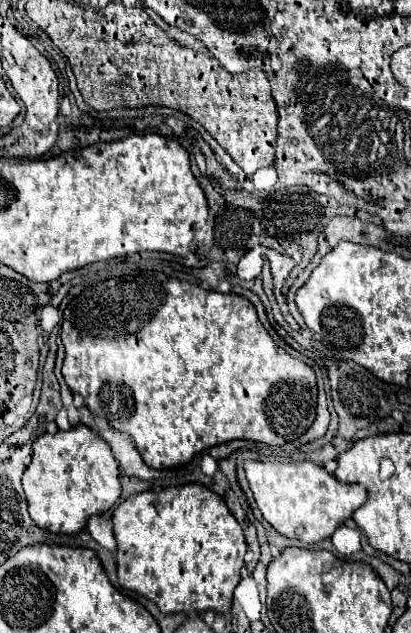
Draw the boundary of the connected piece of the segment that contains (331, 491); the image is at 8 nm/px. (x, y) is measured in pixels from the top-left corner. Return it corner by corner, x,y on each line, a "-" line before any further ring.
245,462
249,488
263,518
283,536
299,538
309,544
329,538
353,512
367,502
367,488
361,484
343,484
315,462

